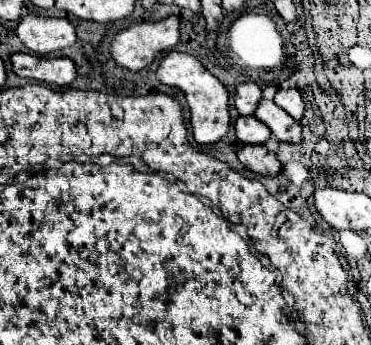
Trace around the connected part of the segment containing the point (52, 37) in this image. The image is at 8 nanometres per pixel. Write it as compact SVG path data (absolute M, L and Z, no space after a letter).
M25 16L17 26L17 36L35 54L49 54L77 42L73 24L67 18Z

